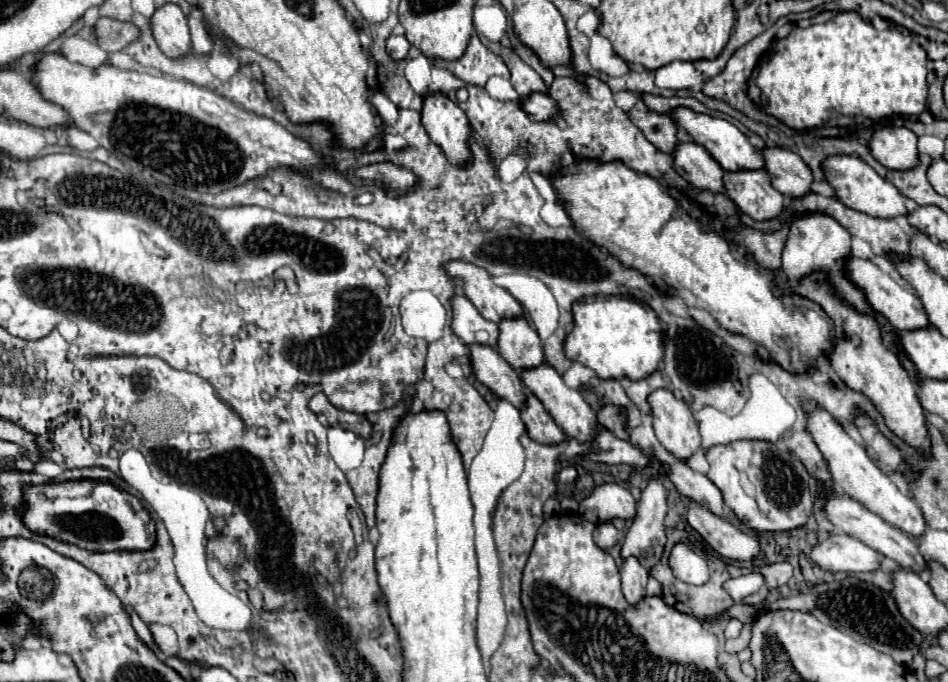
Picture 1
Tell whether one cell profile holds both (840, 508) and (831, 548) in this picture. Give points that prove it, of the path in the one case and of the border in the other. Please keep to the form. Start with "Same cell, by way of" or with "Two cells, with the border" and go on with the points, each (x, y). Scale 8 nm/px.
Two cells, with the border (834, 531), (845, 533), (850, 535), (850, 537), (854, 537), (854, 539), (858, 539), (858, 541), (862, 541), (868, 547), (879, 551), (883, 558)

